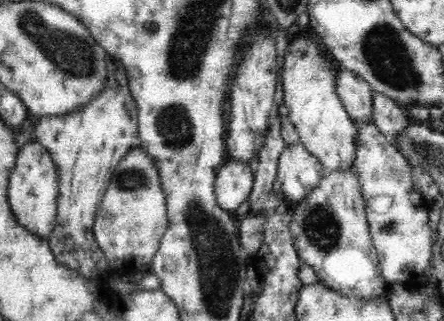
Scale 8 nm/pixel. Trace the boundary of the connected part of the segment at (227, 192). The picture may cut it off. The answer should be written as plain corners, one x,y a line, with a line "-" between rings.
227,159
218,169
214,182
217,204
233,213
250,198
253,185
254,176
249,164

